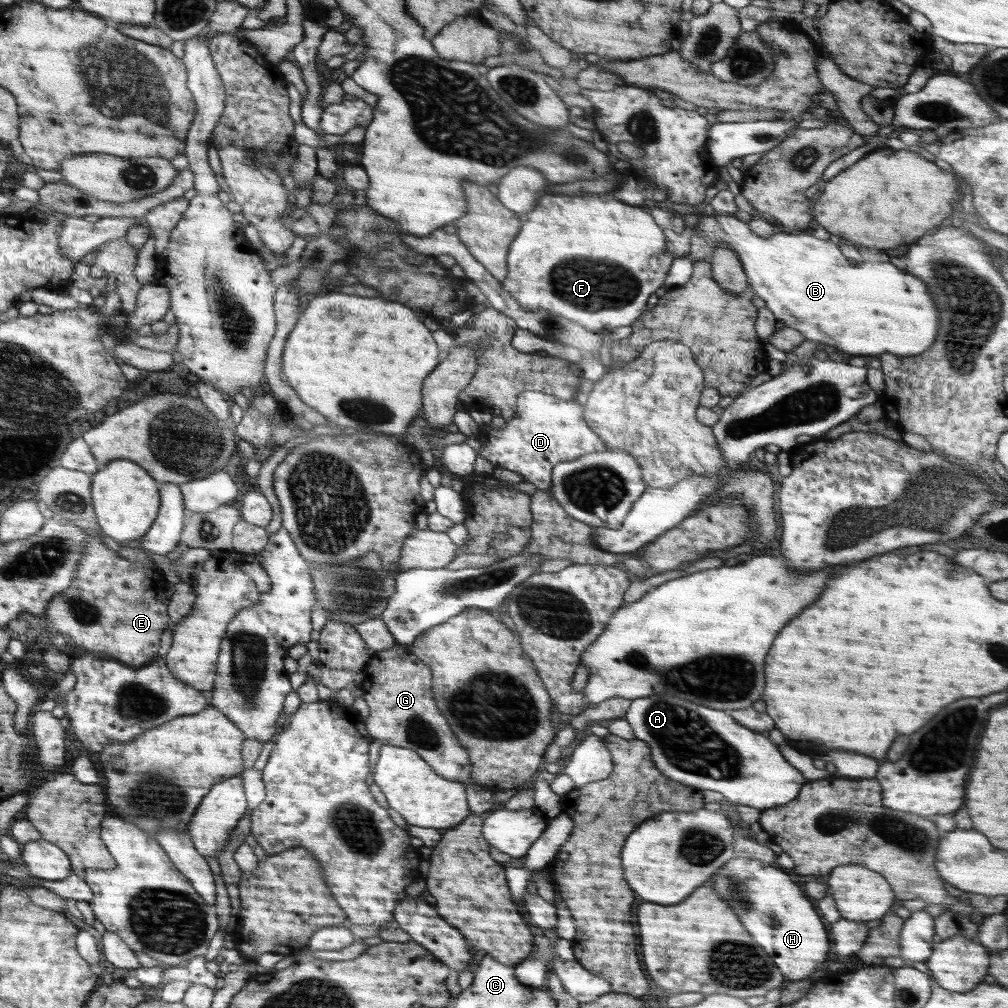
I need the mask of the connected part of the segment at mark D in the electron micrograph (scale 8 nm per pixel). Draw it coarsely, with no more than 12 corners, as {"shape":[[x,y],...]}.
{"shape":[[526,391],[477,452],[551,492],[552,469],[605,443],[575,399]]}

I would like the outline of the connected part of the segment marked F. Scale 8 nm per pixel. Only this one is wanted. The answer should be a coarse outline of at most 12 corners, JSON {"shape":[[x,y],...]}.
{"shape":[[608,194],[542,196],[507,254],[522,310],[631,326],[674,260]]}

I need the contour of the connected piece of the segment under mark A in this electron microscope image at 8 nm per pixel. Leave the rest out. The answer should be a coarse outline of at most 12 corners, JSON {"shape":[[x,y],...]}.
{"shape":[[654,694],[624,719],[664,776],[760,811],[806,778],[727,711]]}

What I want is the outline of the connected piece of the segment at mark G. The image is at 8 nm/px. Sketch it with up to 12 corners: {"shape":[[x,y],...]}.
{"shape":[[395,644],[360,673],[364,724],[448,780],[476,783],[429,666]]}

